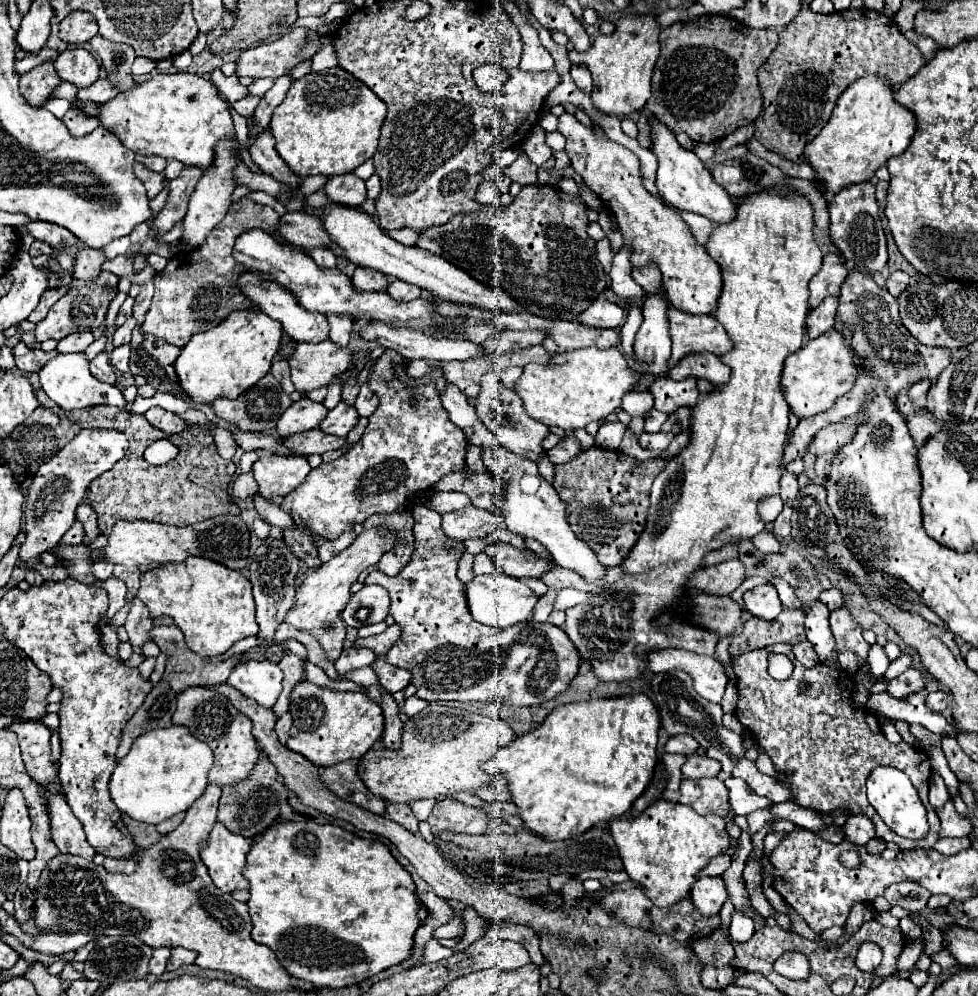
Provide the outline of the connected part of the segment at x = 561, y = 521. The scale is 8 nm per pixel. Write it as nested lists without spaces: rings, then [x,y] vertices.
[[[446,382],[444,392],[440,394],[442,404],[450,416],[450,420],[460,426],[468,438],[470,444],[476,444],[482,448],[482,460],[488,466],[488,470],[494,476],[502,476],[508,484],[508,492],[506,496],[502,496],[502,500],[498,502],[500,506],[500,514],[506,520],[506,526],[510,532],[526,536],[526,538],[534,538],[540,544],[544,544],[554,562],[562,568],[574,570],[578,572],[586,582],[598,582],[606,576],[606,566],[600,564],[598,554],[590,548],[590,544],[586,544],[580,536],[576,536],[568,524],[568,504],[558,496],[558,492],[552,488],[552,484],[548,484],[540,474],[538,474],[538,466],[522,456],[514,456],[512,452],[504,450],[502,444],[498,442],[498,438],[480,422],[480,418],[476,416],[476,410],[468,404],[468,398],[450,382]]]

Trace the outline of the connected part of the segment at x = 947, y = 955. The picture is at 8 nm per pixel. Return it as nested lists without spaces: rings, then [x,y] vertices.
[[[943,949],[940,952],[931,956],[933,962],[938,963],[943,970],[951,969],[958,965],[958,961],[952,956],[949,950]]]

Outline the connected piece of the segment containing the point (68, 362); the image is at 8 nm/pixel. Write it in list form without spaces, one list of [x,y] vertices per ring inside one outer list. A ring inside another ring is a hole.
[[[72,352],[72,354],[58,354],[54,360],[46,362],[40,370],[38,370],[38,378],[40,378],[40,386],[42,390],[48,394],[48,398],[52,402],[56,402],[60,408],[66,410],[74,410],[74,408],[88,408],[92,404],[112,404],[116,408],[126,410],[128,402],[124,400],[122,392],[112,386],[112,384],[104,384],[100,380],[96,380],[90,370],[88,370],[88,358],[86,352]]]

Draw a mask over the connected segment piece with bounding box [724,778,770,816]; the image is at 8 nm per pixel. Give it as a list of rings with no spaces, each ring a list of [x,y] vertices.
[[[728,778],[724,784],[728,788],[730,808],[732,808],[734,814],[746,816],[746,814],[752,814],[756,810],[764,810],[764,808],[770,806],[770,800],[766,800],[764,796],[754,794],[750,790],[750,786],[740,778]]]

